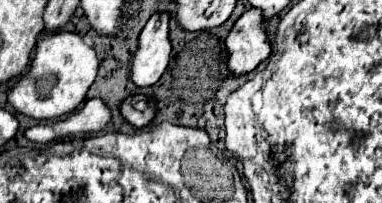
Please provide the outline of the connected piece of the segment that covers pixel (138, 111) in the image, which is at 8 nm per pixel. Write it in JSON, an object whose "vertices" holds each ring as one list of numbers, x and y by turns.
{"vertices":[[132,95,128,99,124,99,122,103,122,115,128,123,132,123,134,127,146,127,158,113,158,103,152,99,142,99,140,95]]}

